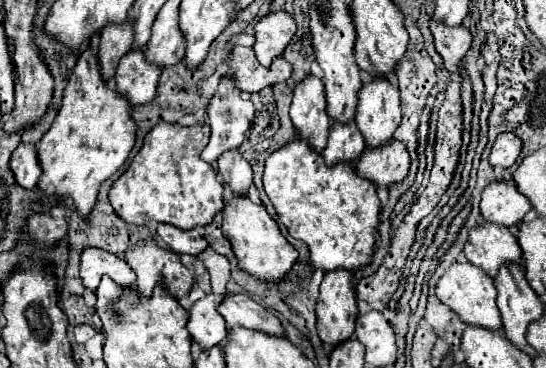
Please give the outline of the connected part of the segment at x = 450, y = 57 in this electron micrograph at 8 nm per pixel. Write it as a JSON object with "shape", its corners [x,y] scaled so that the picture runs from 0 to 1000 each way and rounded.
{"shape":[[[788,54],[788,82],[795,98],[799,141],[813,158],[821,196],[839,201],[842,196],[842,163],[850,158],[850,147],[861,130],[864,92],[846,65],[842,65],[842,76],[824,76],[817,65],[802,65],[799,54]]]}

